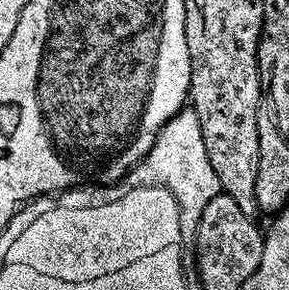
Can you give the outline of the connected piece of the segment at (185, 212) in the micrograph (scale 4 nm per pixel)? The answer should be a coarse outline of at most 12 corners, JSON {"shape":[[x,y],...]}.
{"shape":[[171,115],[114,186],[79,187],[102,209],[138,191],[171,192],[183,219],[221,193],[199,118]]}

